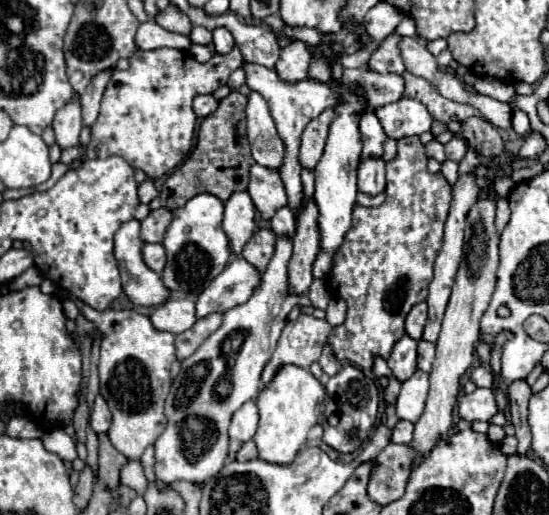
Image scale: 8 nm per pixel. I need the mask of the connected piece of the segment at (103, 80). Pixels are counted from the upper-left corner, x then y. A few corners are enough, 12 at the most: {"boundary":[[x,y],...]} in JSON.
{"boundary":[[111,70],[97,74],[81,96],[83,126],[97,120]]}

